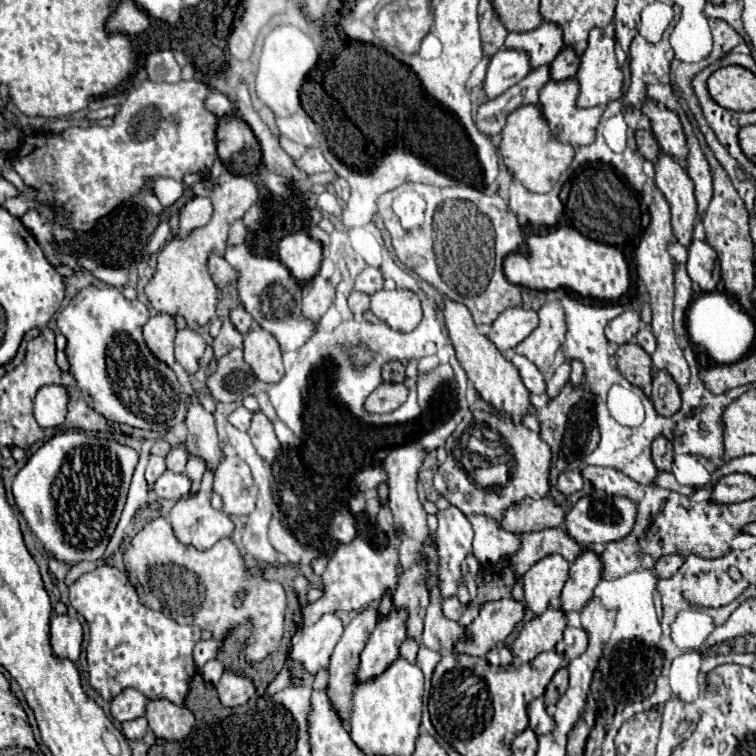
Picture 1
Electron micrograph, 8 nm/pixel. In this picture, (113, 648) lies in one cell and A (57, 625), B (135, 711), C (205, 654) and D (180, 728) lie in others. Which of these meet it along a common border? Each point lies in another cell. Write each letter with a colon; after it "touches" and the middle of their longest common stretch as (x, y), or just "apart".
A: touches (82, 621)
B: touches (133, 688)
C: touches (193, 657)
D: touches (167, 700)

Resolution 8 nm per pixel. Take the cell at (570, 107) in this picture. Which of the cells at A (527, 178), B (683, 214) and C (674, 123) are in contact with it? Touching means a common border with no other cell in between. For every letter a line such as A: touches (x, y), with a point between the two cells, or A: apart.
A: touches (551, 131)
B: apart
C: apart

